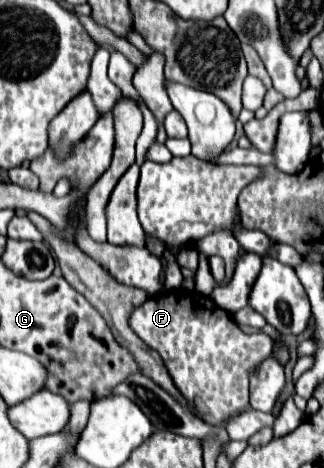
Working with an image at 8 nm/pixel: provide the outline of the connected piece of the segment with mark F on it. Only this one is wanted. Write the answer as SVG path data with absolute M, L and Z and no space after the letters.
M178 288L176 292L164 292L158 296L150 296L142 306L138 306L130 316L132 330L150 346L156 348L156 352L162 356L176 388L196 406L198 416L208 424L224 424L232 416L238 416L244 412L248 404L250 394L250 374L252 370L264 362L264 358L272 356L274 340L264 332L246 334L242 332L232 316L220 308L212 298L198 294L196 290L184 292Z

